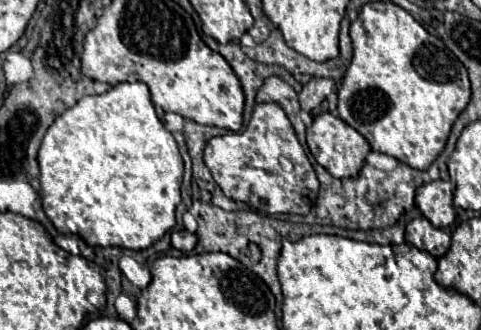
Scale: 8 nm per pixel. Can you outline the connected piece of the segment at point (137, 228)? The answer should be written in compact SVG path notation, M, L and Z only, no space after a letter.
M118 83L102 95L80 99L48 127L40 151L42 207L61 234L82 237L90 247L124 247L132 251L154 245L176 225L176 205L180 203L182 157L172 133L158 119L144 83Z

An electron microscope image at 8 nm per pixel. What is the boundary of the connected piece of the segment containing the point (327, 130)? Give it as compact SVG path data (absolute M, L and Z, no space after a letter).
M320 113L318 117L314 117L314 123L306 129L306 143L314 159L332 177L338 177L338 179L356 177L356 173L360 173L366 161L366 155L370 153L368 141L356 129L352 129L348 123L344 123L340 117L334 117L332 113Z

